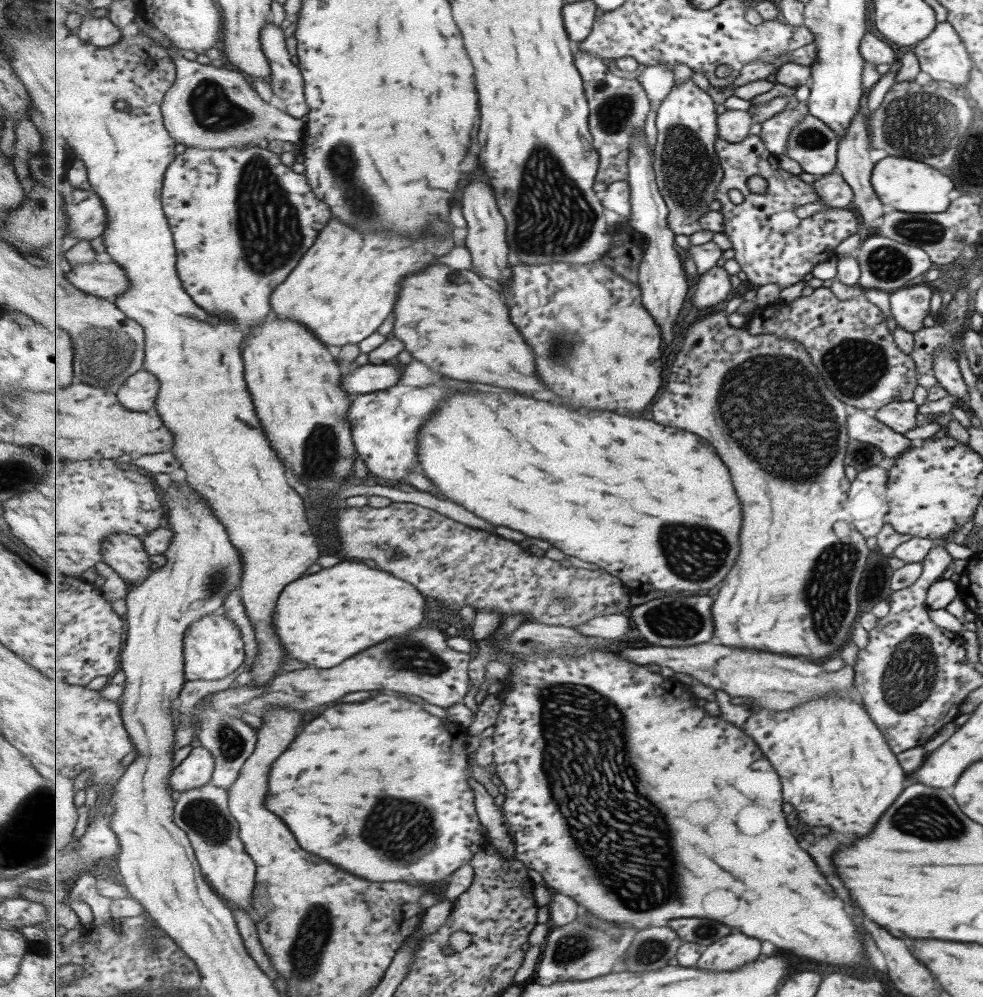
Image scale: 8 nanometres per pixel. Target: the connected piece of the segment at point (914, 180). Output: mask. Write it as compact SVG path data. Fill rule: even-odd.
M889 156L877 161L872 168L870 183L883 203L899 212L904 213L940 213L949 206L947 194L953 190L953 184L947 176L939 174L921 161Z

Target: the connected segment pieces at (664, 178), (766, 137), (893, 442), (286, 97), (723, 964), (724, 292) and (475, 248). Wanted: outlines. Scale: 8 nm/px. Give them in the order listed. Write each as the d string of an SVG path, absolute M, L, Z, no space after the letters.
M689 79L674 86L657 113L656 177L665 202L669 204L669 226L677 234L691 236L703 230L697 220L711 212L708 206L715 202L718 188L724 181L724 168L716 151L720 128L715 110L717 104L713 98Z
M776 85L776 89L780 96L788 98L787 108L782 112L783 114L773 116L771 120L761 124L760 132L760 137L764 140L766 147L774 155L785 154L792 130L810 113L807 101L799 102L796 88Z
M852 408L848 416L848 435L881 451L883 457L897 459L914 442L879 422L872 413Z
M269 20L264 26L260 41L265 56L268 56L269 64L272 65L272 92L284 103L287 113L301 119L310 114L312 108L305 92L304 73L299 64L295 65L287 50L283 29Z
M731 934L725 940L719 940L717 944L709 946L697 968L709 968L715 972L737 970L757 960L759 956L761 956L761 940L745 934Z
M722 266L713 267L700 277L697 289L692 297L695 308L699 310L710 310L717 307L719 302L723 302L731 294L731 274Z
M471 184L465 190L463 196L463 212L465 218L469 222L469 238L467 238L467 246L473 254L473 266L475 272L481 272L487 278L493 278L495 282L502 286L512 284L513 269L509 265L509 243L508 228L505 217L501 216L499 208L497 208L497 200L495 200L495 192L491 188L491 184Z

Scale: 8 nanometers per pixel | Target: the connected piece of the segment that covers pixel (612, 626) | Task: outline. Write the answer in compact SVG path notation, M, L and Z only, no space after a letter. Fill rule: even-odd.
M609 614L607 616L599 616L576 626L583 636L595 637L599 636L602 639L617 641L618 638L623 638L629 630L634 628L633 620L623 614Z

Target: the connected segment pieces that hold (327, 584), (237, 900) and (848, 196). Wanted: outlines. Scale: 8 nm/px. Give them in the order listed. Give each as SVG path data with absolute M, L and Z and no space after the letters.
M343 562L289 584L275 612L275 628L293 658L333 668L379 642L419 628L425 606L427 598L413 584L365 564Z
M207 783L176 795L175 822L185 830L196 851L196 857L205 877L227 902L255 914L253 890L257 866L245 852L245 844L239 838L239 822L233 817L226 788Z
M829 173L813 181L818 198L830 208L848 208L852 203L852 189L837 173Z

